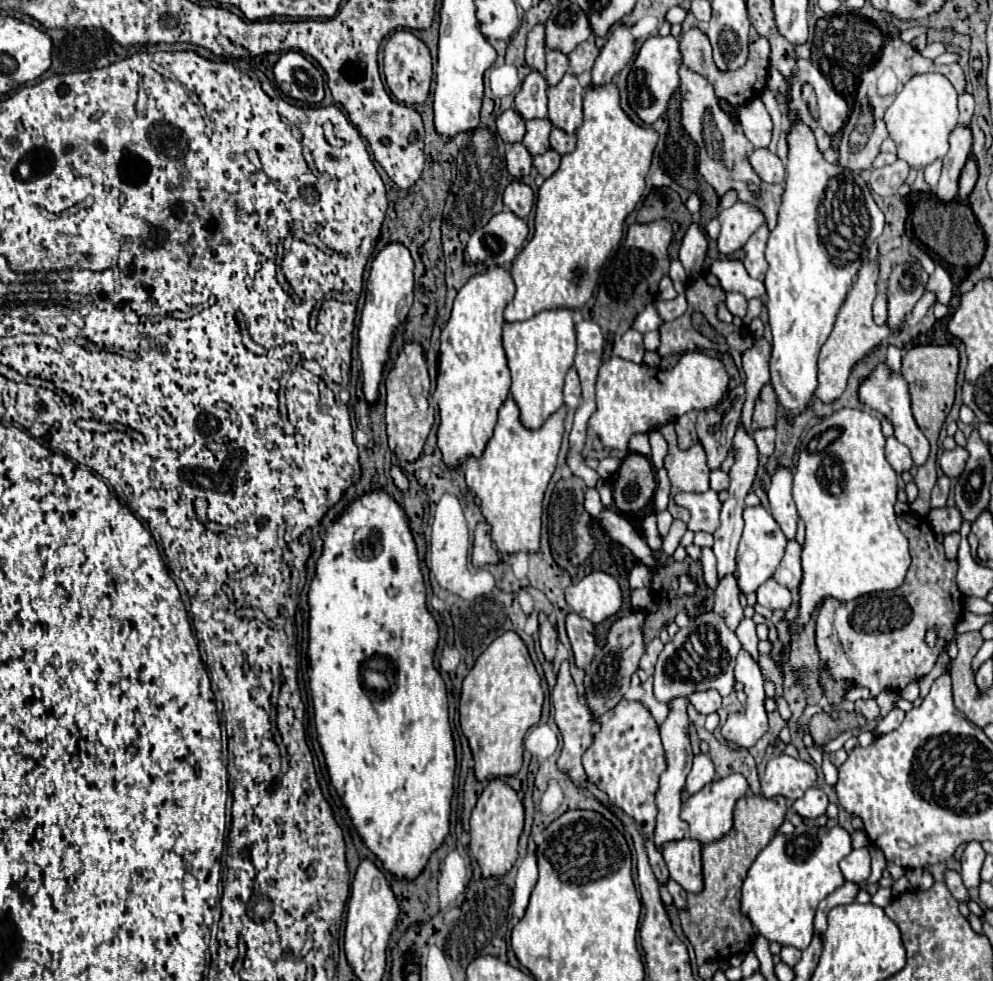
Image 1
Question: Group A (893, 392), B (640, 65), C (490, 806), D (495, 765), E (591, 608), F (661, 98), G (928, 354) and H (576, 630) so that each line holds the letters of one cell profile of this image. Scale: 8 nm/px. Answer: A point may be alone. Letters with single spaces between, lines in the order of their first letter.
A
B F
C
D
E
G
H

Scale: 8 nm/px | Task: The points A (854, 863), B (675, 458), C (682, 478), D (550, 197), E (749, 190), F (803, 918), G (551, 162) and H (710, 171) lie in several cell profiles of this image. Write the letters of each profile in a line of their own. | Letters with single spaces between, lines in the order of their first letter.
A
B C
D
E H
F
G

